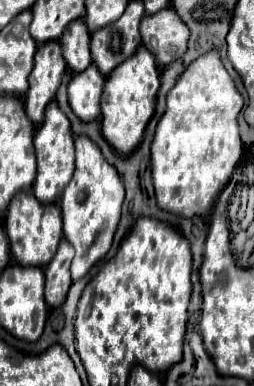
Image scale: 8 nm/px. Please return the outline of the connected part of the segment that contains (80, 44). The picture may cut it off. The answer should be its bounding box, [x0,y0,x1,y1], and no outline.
[60,20,92,74]

